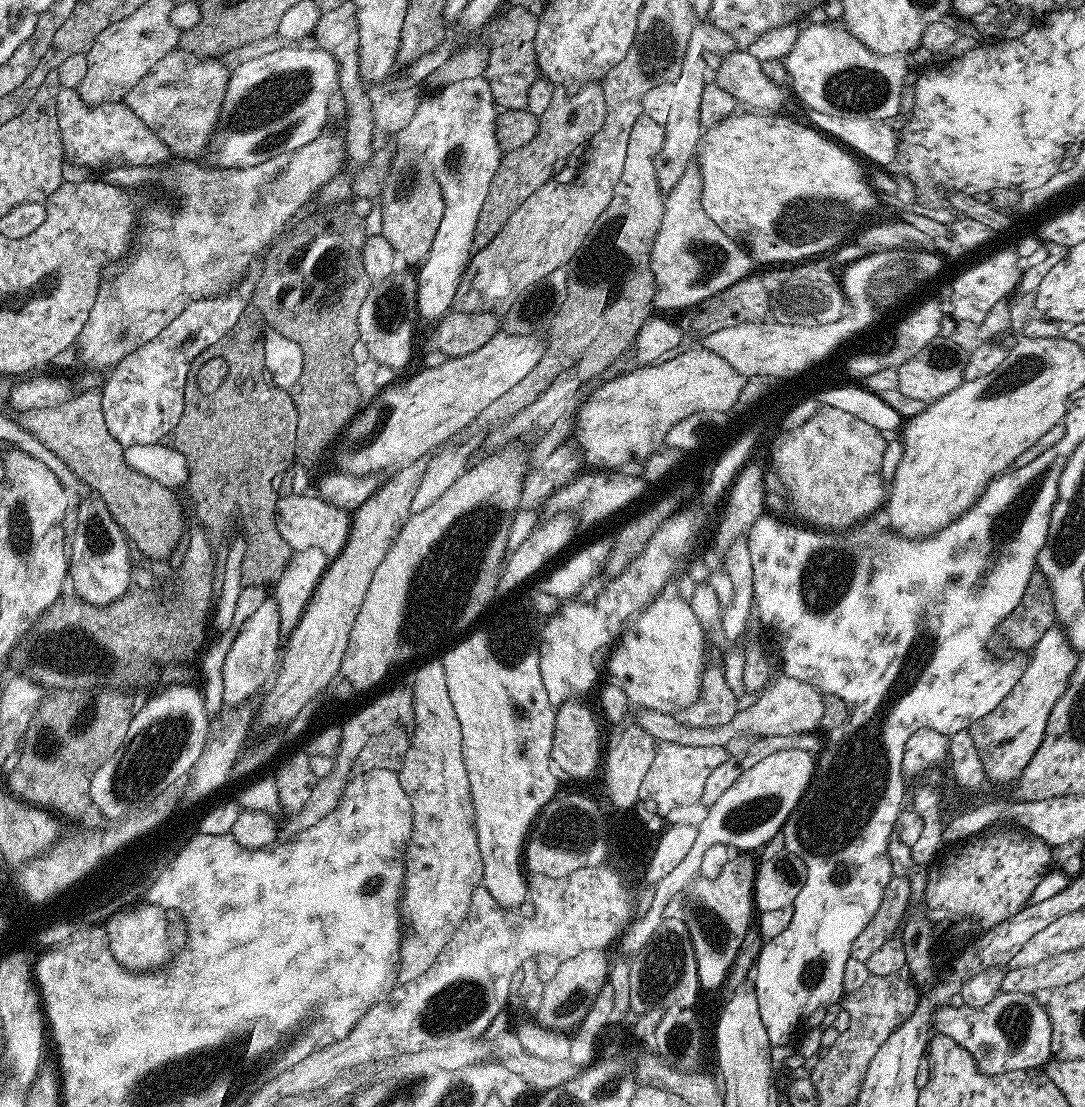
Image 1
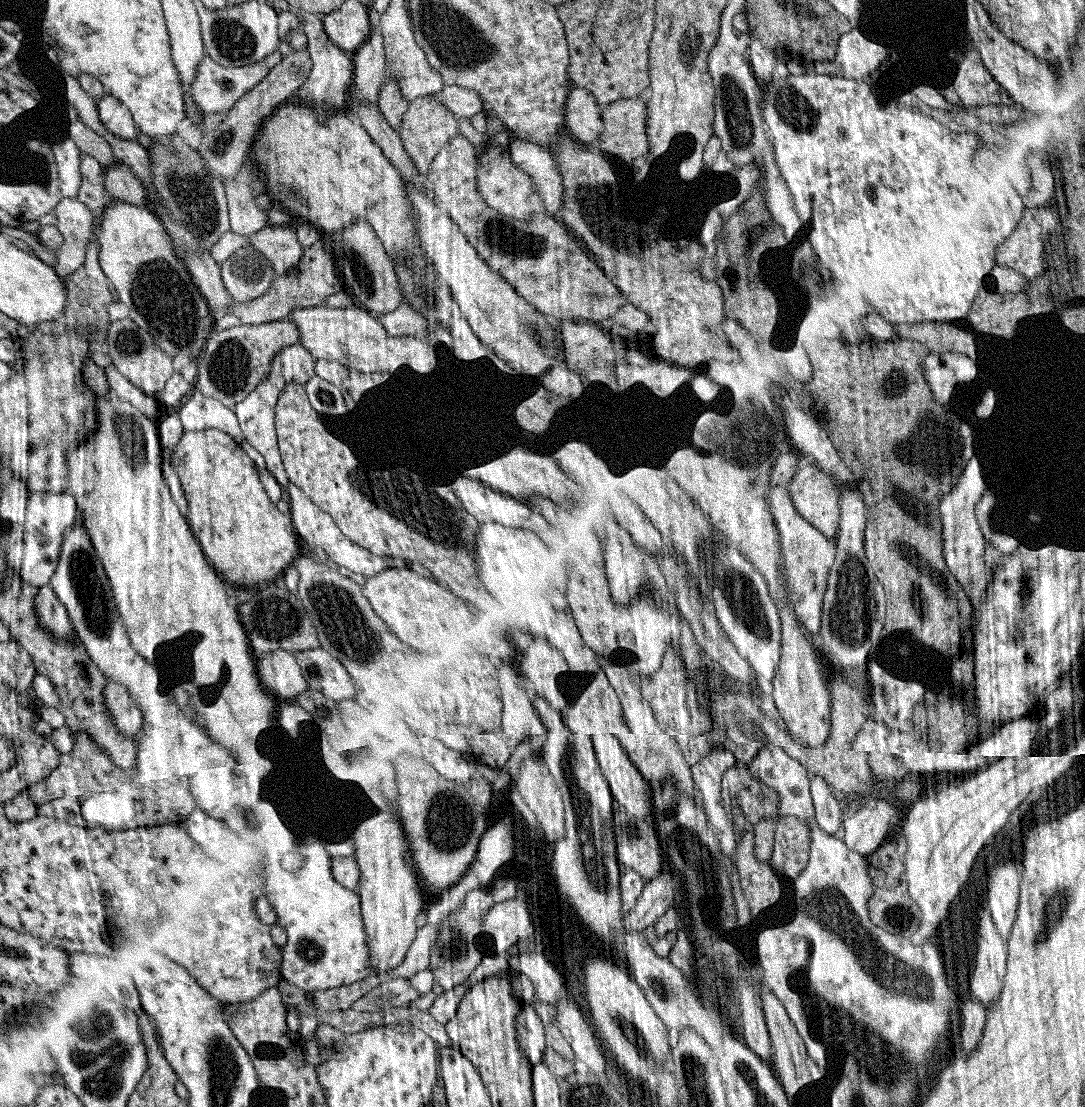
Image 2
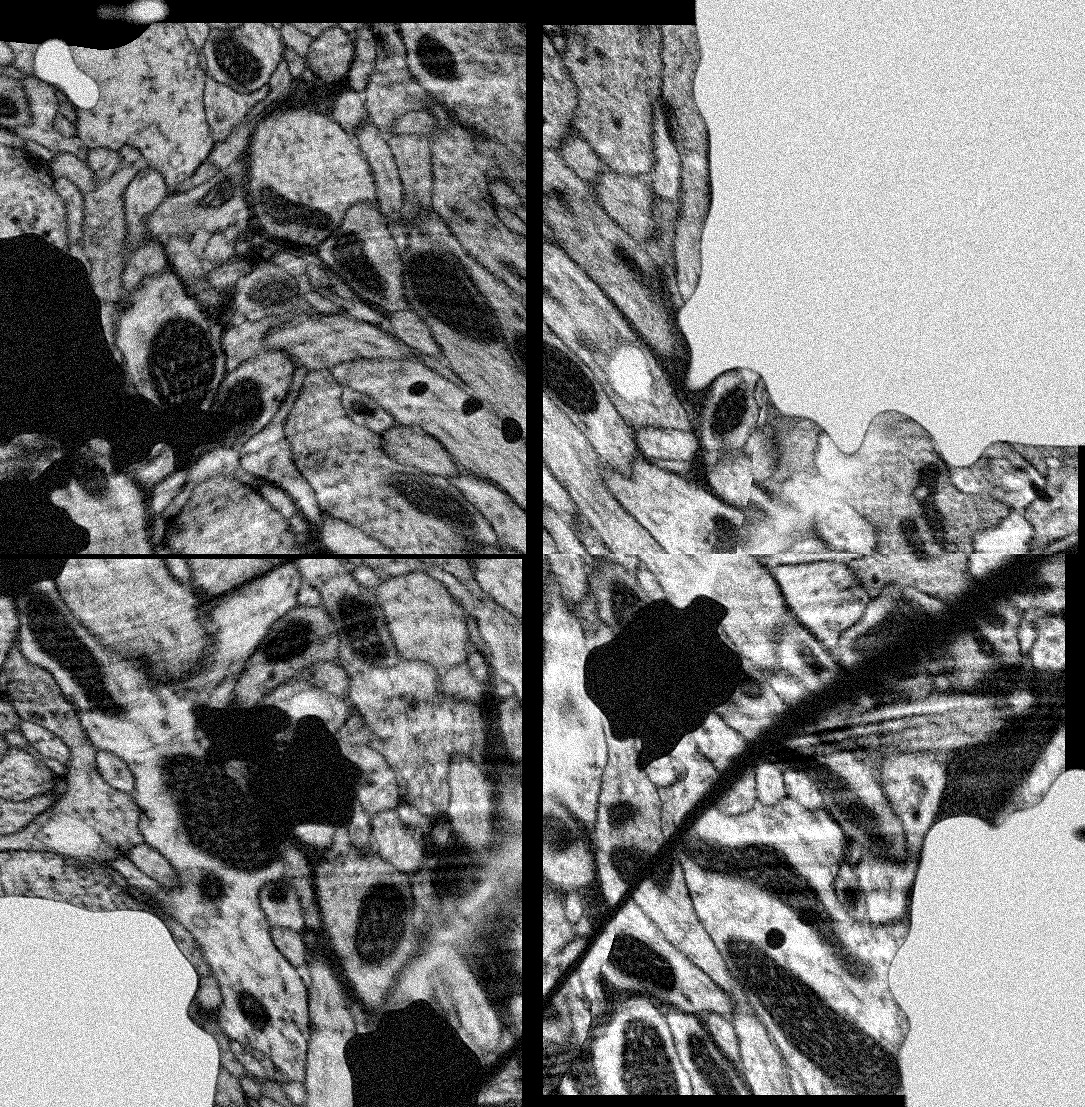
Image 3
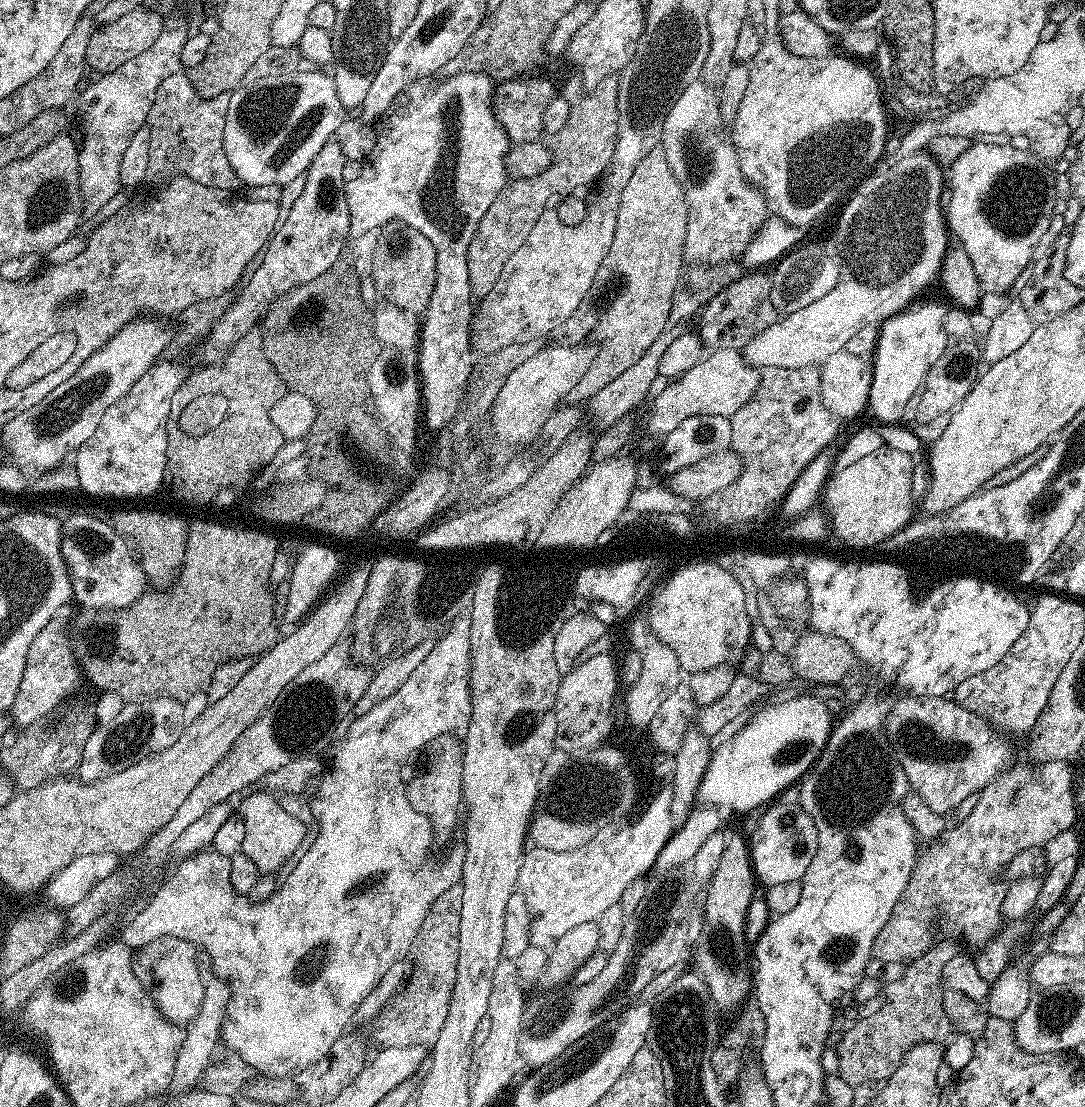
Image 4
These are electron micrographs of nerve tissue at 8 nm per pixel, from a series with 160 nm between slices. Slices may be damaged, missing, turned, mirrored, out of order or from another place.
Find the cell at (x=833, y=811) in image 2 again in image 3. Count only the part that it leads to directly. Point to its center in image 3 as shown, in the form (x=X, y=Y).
(x=768, y=779)

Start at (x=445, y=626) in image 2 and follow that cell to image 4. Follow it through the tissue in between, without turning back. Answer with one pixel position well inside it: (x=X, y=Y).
(x=704, y=614)

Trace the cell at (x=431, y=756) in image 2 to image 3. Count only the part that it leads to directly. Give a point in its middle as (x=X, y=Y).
(x=392, y=840)

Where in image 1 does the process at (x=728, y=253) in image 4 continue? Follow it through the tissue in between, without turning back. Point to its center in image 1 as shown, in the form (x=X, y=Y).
(x=660, y=105)

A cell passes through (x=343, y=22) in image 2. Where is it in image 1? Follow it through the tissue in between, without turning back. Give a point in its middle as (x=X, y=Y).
(x=743, y=81)

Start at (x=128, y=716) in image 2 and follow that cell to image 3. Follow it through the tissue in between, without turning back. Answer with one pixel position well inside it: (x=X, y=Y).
(x=116, y=773)

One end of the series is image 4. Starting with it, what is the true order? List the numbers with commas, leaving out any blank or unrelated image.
4, 1, 3, 2

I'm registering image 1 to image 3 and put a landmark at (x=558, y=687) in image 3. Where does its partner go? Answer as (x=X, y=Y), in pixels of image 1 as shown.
(x=499, y=681)

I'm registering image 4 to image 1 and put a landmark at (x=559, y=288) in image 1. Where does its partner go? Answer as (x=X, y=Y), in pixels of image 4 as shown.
(x=557, y=336)

